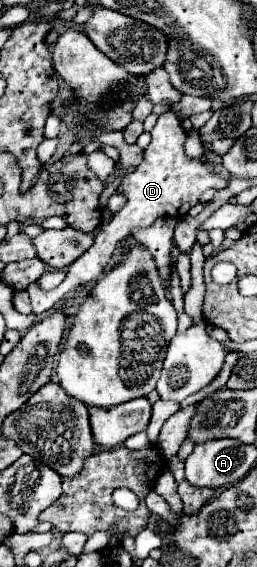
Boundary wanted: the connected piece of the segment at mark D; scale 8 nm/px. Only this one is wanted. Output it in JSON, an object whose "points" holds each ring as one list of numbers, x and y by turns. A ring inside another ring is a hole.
{"points":[[165,112,159,116,157,124,151,130,151,144,145,148,145,160,141,166,135,168,133,174,127,174,121,184,117,186,117,194,125,196,127,202,125,206,113,214,111,222,103,228,99,228,97,236,93,238,93,246,81,254,73,264,67,266,67,276,65,280,53,288,53,290,43,290,37,282,29,284,25,290,29,294,31,306,35,314,41,314,49,310,53,304,57,304,69,290,87,284,87,282,97,282,99,276,103,274,115,246,121,240,131,238,133,230,137,228,147,228,151,226,157,218,163,216,185,216,191,206,195,206,201,198,201,192,207,188,225,188,227,182,223,178,217,178,203,160,188,159,183,152,183,146,175,146,175,136,173,136,173,112]]}

